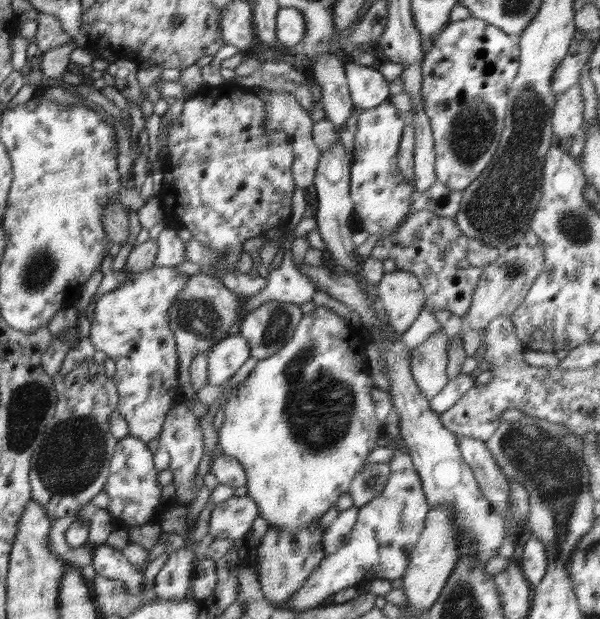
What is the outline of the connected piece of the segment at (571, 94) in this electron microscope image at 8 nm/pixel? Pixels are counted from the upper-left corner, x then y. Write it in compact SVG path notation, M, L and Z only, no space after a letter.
M575 83L557 96L551 117L553 135L557 141L574 136L583 124L583 94Z

